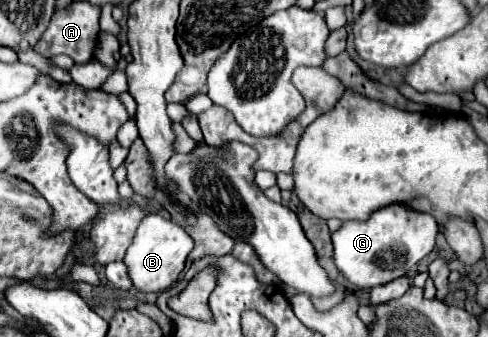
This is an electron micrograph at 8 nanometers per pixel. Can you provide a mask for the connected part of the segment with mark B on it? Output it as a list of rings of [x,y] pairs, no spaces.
[[[149,214],[141,220],[137,234],[133,238],[133,244],[127,248],[123,262],[127,264],[129,278],[137,290],[163,292],[177,282],[191,250],[193,250],[193,238],[185,232],[183,226],[159,214]]]

